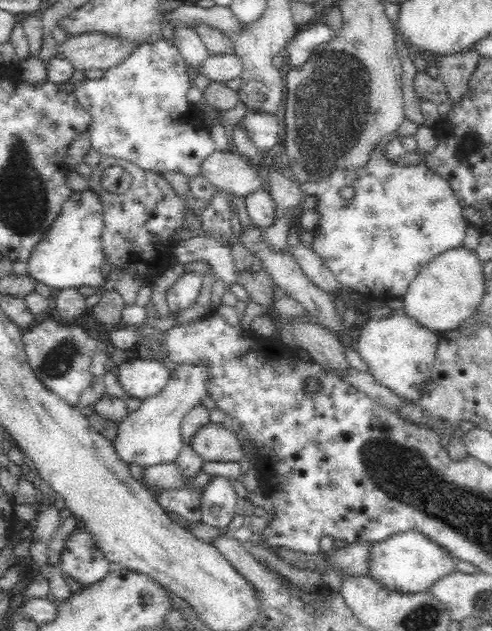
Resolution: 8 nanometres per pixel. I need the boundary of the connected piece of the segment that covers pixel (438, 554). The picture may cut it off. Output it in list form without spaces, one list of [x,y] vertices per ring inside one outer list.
[[[417,531],[397,533],[385,541],[371,544],[369,549],[366,575],[387,591],[401,594],[427,592],[433,581],[451,573],[455,573],[455,563],[449,553]]]

